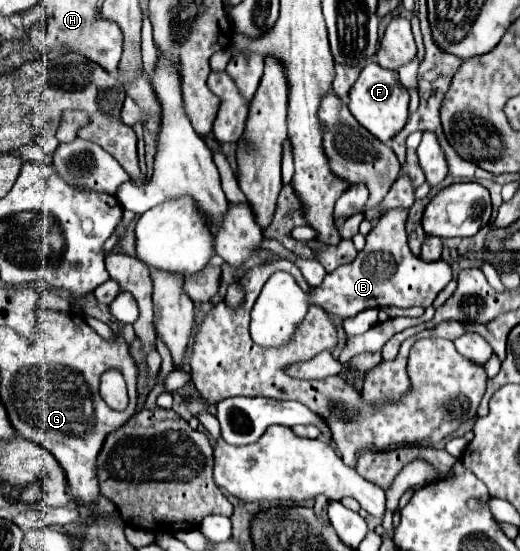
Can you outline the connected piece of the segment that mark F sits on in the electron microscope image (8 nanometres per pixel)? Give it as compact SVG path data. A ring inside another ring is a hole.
M370 62L362 68L356 84L352 86L348 108L368 132L372 132L382 142L388 142L404 128L408 120L408 92L400 84L396 70L386 70L380 64Z

